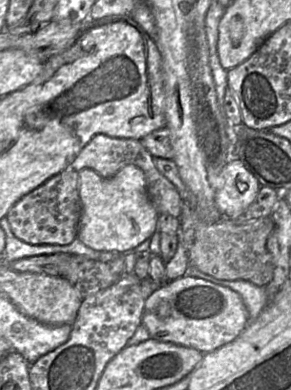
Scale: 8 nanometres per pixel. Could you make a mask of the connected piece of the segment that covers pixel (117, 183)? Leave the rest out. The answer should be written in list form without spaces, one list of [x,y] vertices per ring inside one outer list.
[[[126,165],[110,178],[103,178],[89,168],[78,174],[81,215],[77,238],[86,246],[98,251],[126,252],[158,230],[159,213],[147,193],[145,175],[139,167]]]

